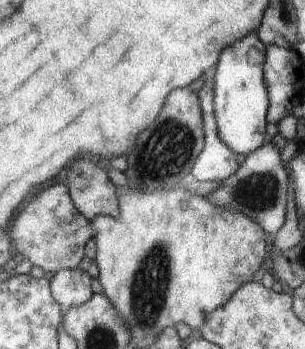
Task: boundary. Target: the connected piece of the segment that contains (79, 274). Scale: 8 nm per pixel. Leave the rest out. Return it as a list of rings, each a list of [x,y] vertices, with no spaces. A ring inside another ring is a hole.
[[[80,267],[61,270],[50,280],[51,296],[61,308],[83,306],[94,295],[91,280],[89,274]]]

